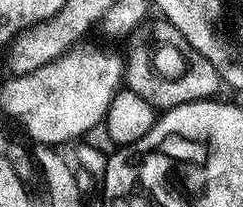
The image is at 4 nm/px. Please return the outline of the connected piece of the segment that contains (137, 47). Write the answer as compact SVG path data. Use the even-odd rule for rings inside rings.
M161 17L155 20L155 23L143 22L129 36L130 44L124 50L124 83L128 90L140 93L155 109L179 107L217 96L220 80L212 61L192 49L176 25Z

